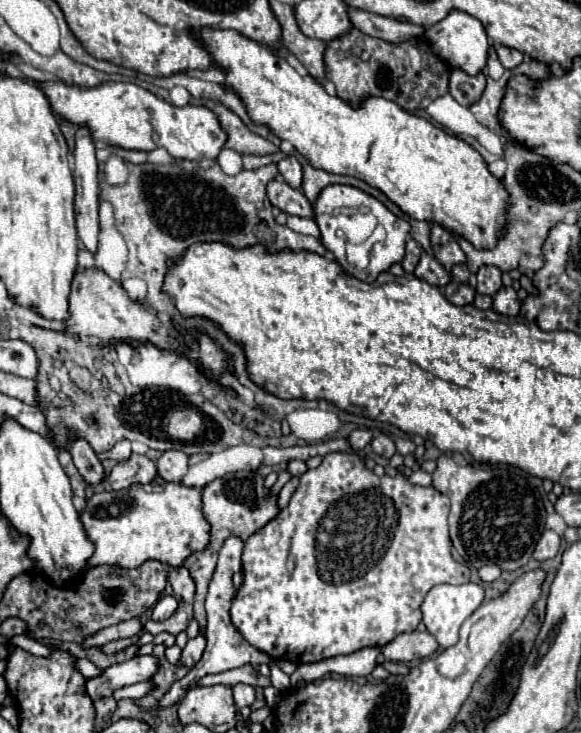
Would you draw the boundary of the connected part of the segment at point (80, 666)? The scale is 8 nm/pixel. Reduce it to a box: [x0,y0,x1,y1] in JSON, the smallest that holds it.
[76,659,102,679]

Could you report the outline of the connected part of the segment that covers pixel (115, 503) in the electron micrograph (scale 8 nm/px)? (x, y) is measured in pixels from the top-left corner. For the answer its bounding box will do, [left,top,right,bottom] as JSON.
[80,483,210,569]

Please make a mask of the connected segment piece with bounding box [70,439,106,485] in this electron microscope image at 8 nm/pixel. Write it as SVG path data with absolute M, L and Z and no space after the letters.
M82 439L74 441L70 445L70 453L72 453L72 459L74 459L76 469L80 471L80 475L84 477L86 483L98 485L106 477L100 459L96 457L96 453L92 451L92 447L86 441L82 441Z

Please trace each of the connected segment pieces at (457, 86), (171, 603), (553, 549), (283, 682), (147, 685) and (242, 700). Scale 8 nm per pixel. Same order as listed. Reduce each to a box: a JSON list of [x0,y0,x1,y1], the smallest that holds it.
[[450,69,486,107],[152,595,178,621],[534,531,560,561],[270,663,290,691],[114,681,156,699],[234,683,256,707]]

